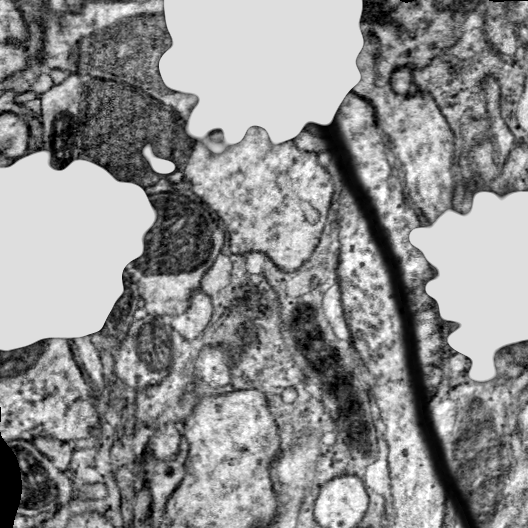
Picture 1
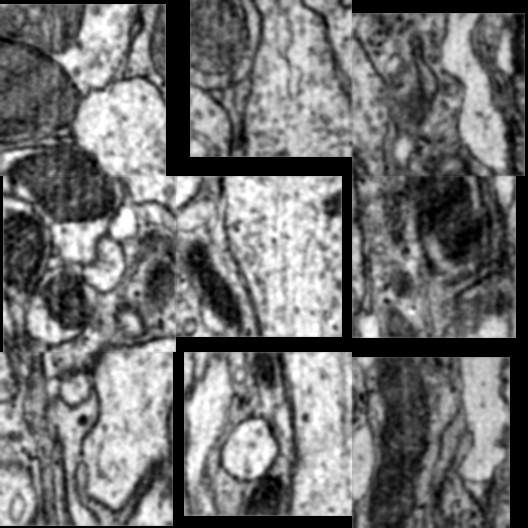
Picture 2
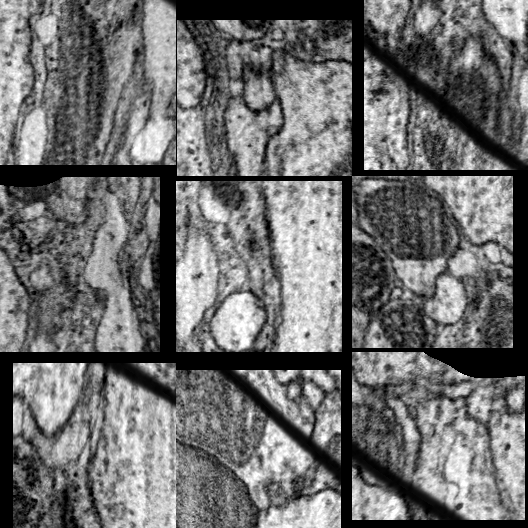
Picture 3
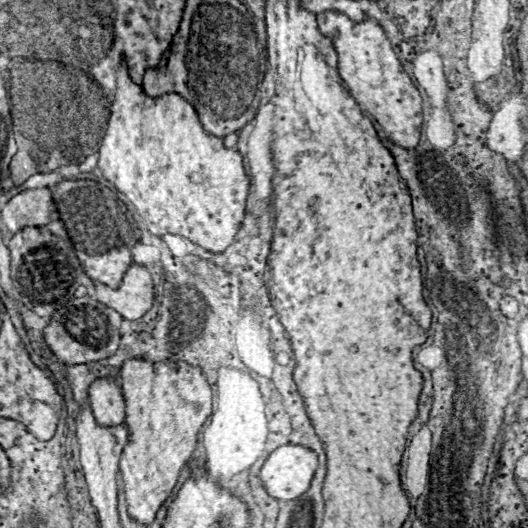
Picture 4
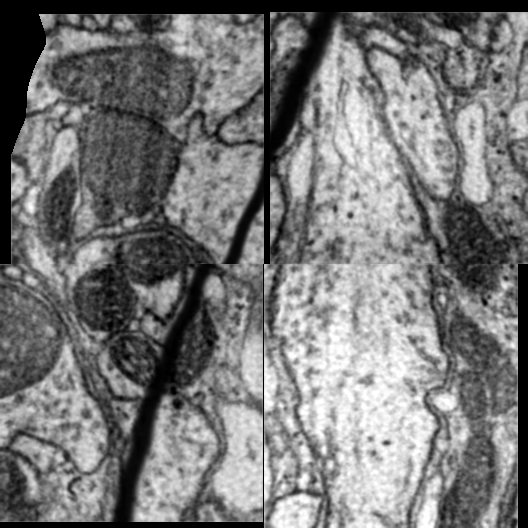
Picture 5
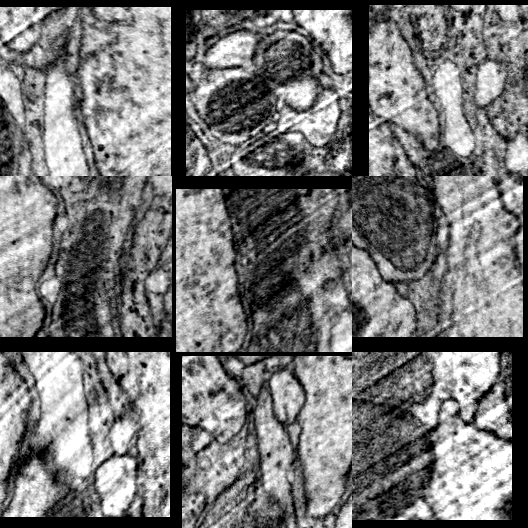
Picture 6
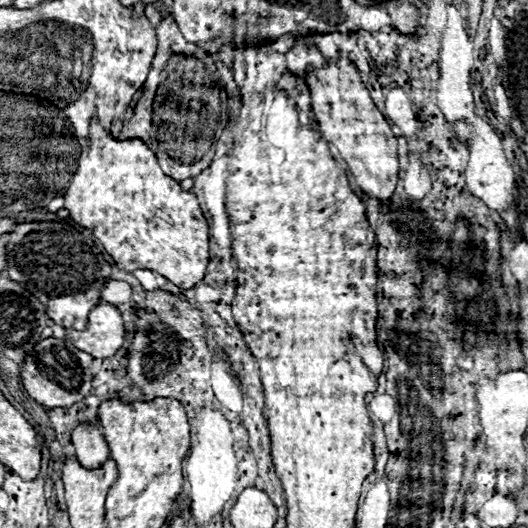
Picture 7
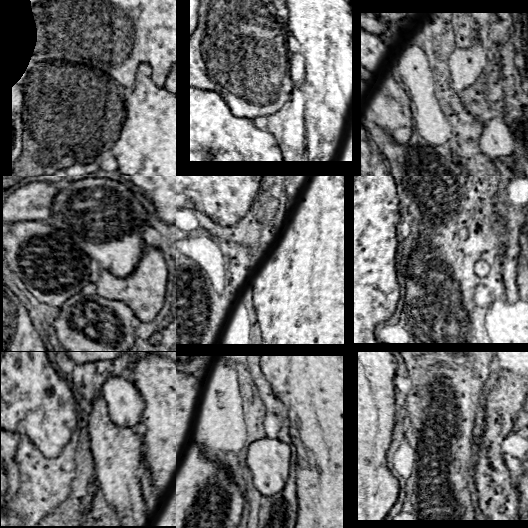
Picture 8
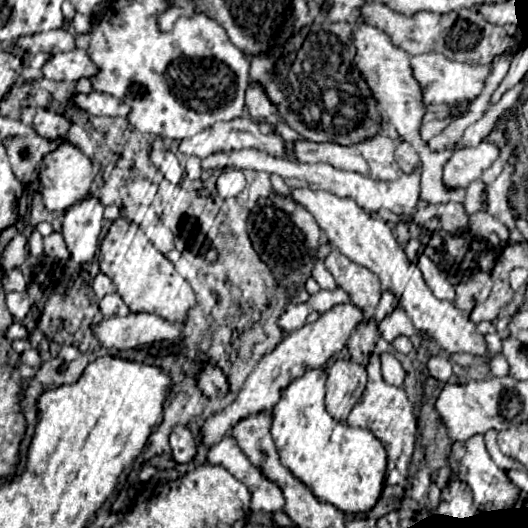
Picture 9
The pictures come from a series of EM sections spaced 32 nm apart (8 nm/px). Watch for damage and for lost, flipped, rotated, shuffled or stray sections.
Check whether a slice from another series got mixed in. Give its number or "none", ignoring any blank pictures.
9

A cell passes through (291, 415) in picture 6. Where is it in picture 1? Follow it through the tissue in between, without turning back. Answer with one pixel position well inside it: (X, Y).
(165, 442)

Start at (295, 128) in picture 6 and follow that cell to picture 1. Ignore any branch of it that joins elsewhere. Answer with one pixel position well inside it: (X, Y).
(189, 325)

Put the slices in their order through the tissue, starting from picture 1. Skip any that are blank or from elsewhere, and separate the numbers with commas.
1, 2, 3, 7, 4, 5, 8, 6

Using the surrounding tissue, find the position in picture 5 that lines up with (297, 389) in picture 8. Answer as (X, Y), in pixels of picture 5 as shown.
(339, 438)

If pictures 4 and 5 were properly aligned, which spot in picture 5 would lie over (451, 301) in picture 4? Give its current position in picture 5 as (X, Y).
(471, 354)

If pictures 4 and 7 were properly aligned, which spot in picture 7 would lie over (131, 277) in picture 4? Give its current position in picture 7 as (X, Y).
(98, 315)

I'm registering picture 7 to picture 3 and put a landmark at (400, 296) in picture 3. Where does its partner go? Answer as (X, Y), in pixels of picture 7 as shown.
(52, 335)

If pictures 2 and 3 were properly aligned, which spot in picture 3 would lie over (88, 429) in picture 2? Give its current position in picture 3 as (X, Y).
(271, 138)

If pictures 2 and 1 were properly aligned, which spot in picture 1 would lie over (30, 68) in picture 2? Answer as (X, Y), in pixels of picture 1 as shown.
(135, 110)

